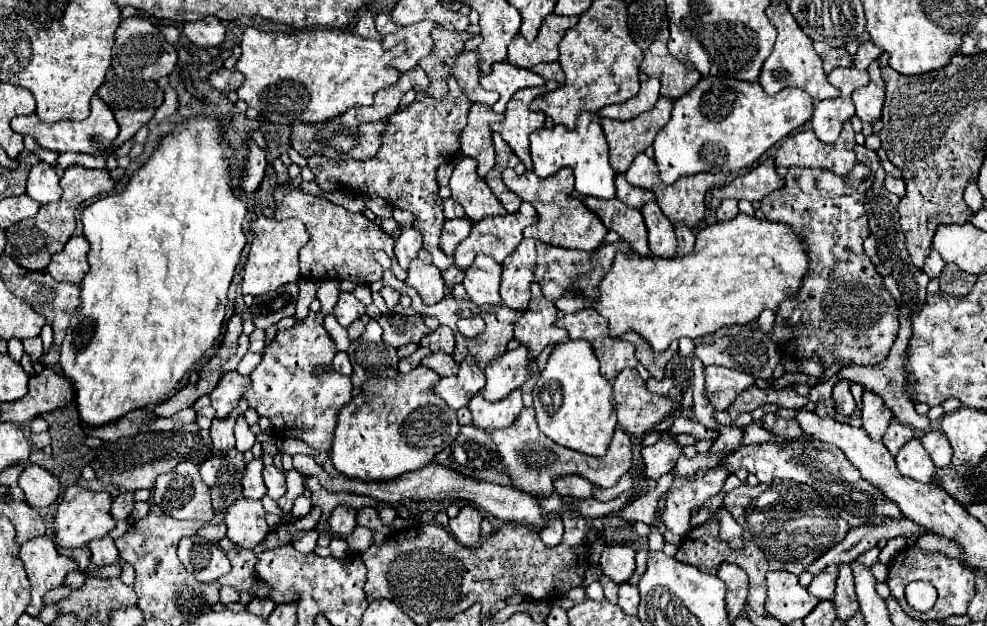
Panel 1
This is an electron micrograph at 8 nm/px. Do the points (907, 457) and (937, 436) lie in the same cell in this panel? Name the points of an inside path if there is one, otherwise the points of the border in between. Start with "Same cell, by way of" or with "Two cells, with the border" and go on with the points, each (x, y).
Two cells, with the border (919, 436), (924, 449), (926, 449), (930, 459), (932, 459), (932, 463), (937, 468)

